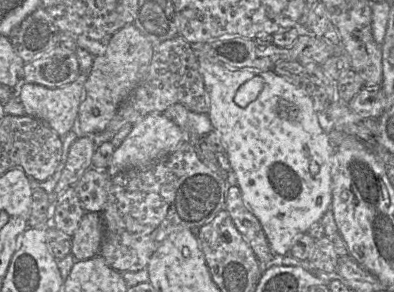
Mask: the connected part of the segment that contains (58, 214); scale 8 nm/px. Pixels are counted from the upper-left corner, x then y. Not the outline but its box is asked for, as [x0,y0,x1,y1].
[51,185,87,236]

